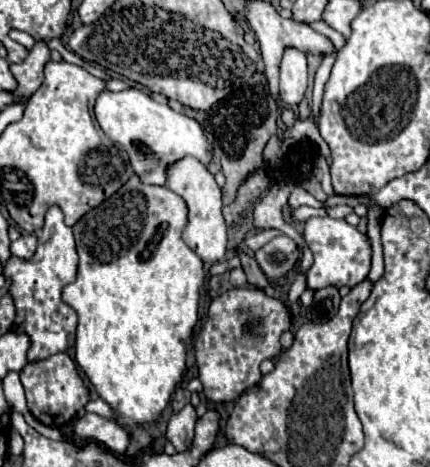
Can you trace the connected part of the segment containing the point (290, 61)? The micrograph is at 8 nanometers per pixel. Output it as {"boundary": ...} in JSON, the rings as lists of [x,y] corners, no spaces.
{"boundary":[[[285,50],[279,74],[279,96],[285,104],[295,106],[303,100],[307,88],[307,60],[301,50]]]}

